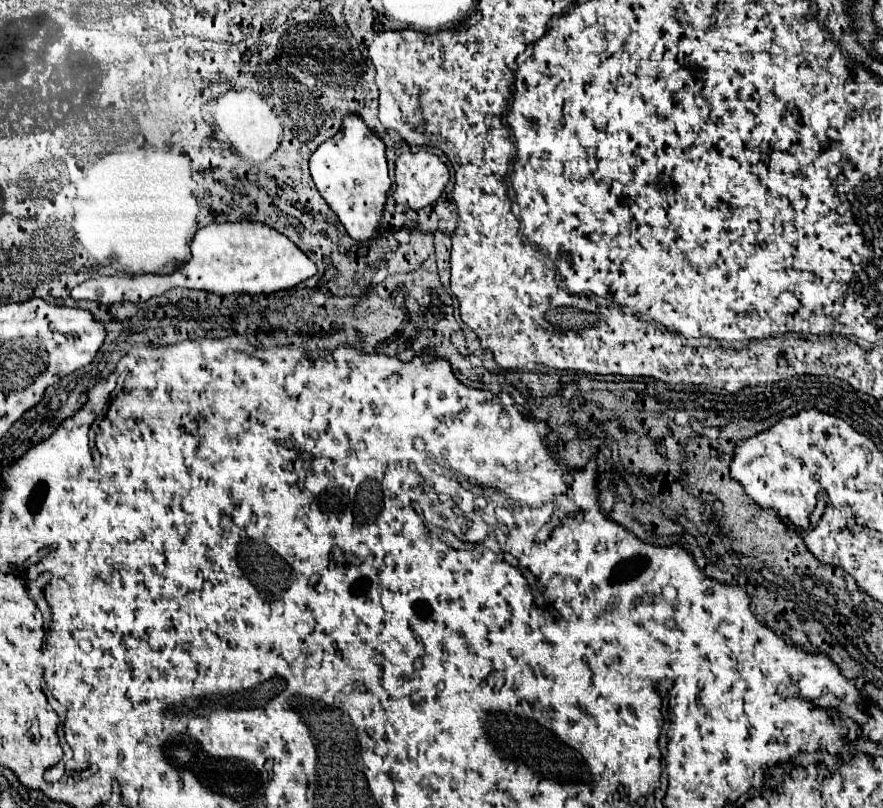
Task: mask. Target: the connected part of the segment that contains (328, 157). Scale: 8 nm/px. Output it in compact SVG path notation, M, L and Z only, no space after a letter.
M349 114L343 120L343 128L331 140L323 142L309 158L309 170L319 194L329 208L339 216L339 222L347 230L349 238L357 246L379 238L381 218L385 212L387 192L391 192L391 178L387 174L385 144L377 138L363 120Z

